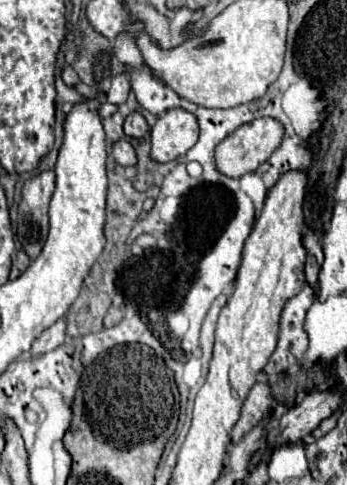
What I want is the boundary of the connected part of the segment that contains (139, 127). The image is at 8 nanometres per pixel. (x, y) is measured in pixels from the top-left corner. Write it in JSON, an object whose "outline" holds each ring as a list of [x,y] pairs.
{"outline":[[[130,113],[124,121],[124,133],[132,139],[138,139],[138,141],[144,141],[146,133],[148,133],[148,125],[146,125],[146,119],[140,115],[140,113]]]}

